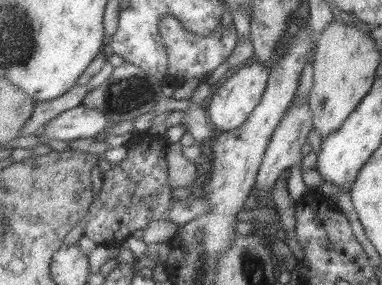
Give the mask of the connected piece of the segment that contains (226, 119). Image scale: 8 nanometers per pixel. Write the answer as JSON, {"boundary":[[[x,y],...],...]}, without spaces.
{"boundary":[[[258,61],[251,65],[241,65],[229,72],[215,87],[208,90],[204,107],[212,128],[217,131],[228,132],[240,127],[254,106],[259,103],[266,87],[268,74],[269,69]]]}

